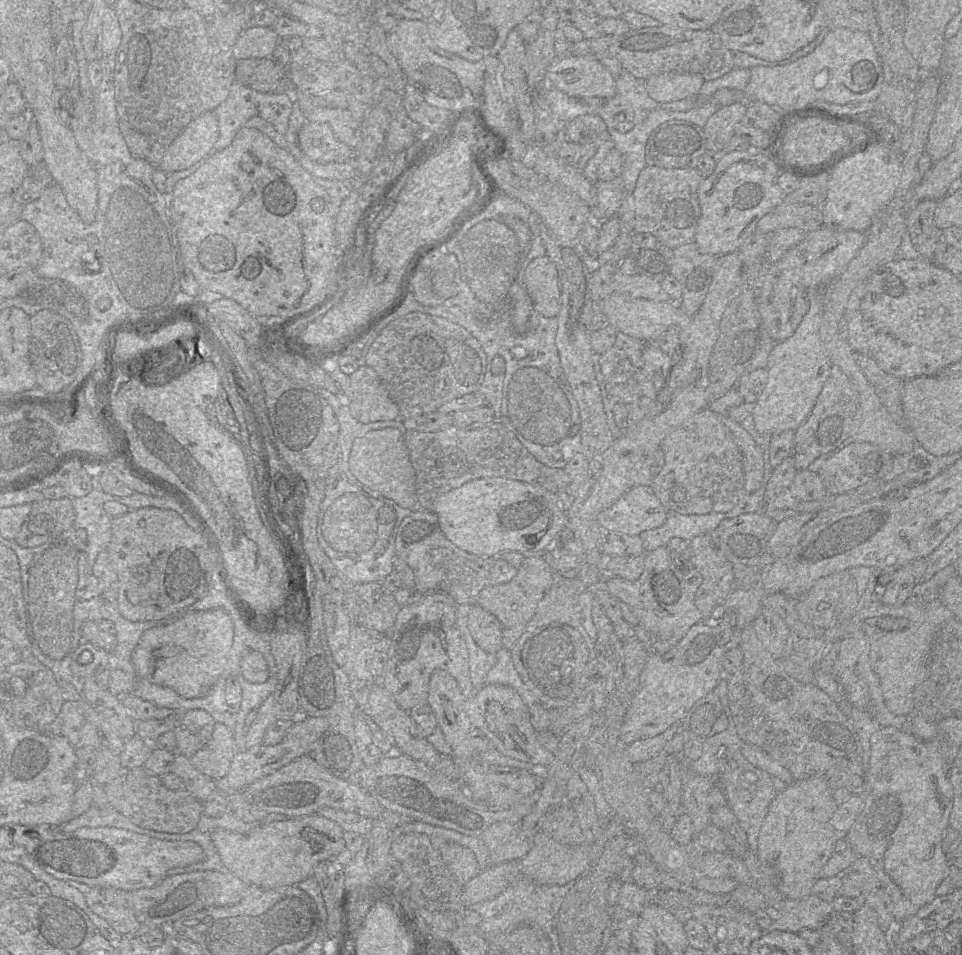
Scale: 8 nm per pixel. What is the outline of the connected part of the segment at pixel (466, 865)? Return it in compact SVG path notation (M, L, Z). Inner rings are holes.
M446 842L439 851L445 866L460 886L466 885L480 872L476 856L469 848Z

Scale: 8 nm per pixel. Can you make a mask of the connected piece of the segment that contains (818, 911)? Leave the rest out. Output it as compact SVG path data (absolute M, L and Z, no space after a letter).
M810 894L810 896L800 900L788 912L784 913L781 918L773 921L766 929L761 928L764 933L771 931L789 931L797 933L800 930L810 929L819 930L834 912L830 902L821 900L817 896Z

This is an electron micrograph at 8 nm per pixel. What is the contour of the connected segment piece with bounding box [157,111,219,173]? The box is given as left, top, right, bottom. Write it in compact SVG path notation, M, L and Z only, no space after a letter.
M206 111L176 137L157 168L165 173L188 169L210 152L218 137L218 120L213 111Z

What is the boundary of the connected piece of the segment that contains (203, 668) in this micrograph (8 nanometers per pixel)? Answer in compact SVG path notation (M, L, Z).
M225 610L188 612L173 623L143 632L132 653L135 675L139 680L170 687L184 698L202 698L222 674L232 641L233 621Z

